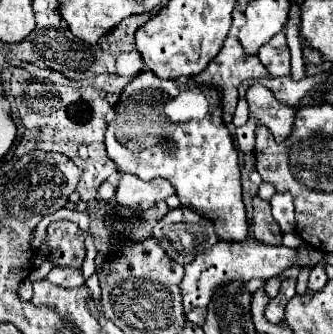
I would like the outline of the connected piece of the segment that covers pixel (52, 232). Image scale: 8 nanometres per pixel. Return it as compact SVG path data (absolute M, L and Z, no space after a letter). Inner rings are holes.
M55 221L47 229L47 247L51 251L53 267L81 269L85 259L85 235L77 223Z

